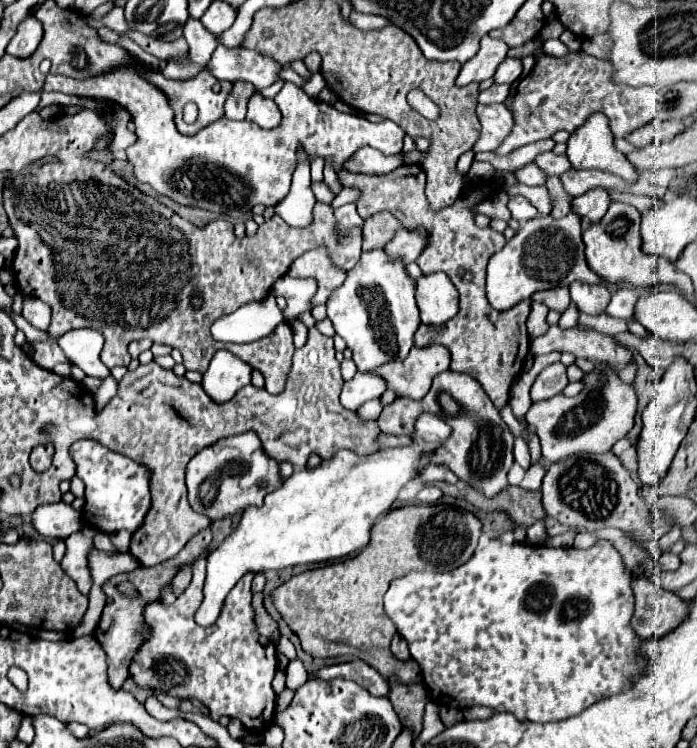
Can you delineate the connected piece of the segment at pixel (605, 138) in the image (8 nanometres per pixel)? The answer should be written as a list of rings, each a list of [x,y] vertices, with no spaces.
[[[595,112],[585,124],[567,140],[567,158],[573,168],[597,168],[613,172],[627,182],[637,180],[637,172],[625,154],[615,148],[615,138],[609,128],[609,120],[601,112]]]

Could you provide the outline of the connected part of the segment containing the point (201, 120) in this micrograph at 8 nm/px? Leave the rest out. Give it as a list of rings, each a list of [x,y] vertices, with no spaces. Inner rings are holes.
[[[145,70],[145,78],[153,80],[153,84],[159,86],[159,88],[169,96],[171,106],[173,106],[173,110],[175,110],[175,124],[177,124],[177,128],[179,128],[183,134],[197,134],[201,128],[207,128],[209,124],[213,124],[213,120],[219,120],[221,116],[225,116],[223,104],[225,104],[227,94],[231,92],[231,86],[233,86],[233,84],[221,82],[221,92],[217,94],[217,92],[213,92],[215,76],[211,76],[211,74],[205,72],[205,70],[201,72],[201,76],[197,74],[197,76],[189,78],[189,80],[167,80],[167,78],[163,78],[161,72]],[[187,102],[193,102],[193,104],[197,104],[197,108],[199,108],[199,118],[197,118],[197,122],[193,122],[193,124],[187,124],[187,122],[183,120],[183,108],[185,108]]]

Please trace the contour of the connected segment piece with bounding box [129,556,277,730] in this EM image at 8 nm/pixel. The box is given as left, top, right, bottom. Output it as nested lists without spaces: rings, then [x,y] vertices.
[[[207,556],[197,558],[193,564],[193,580],[175,604],[165,606],[156,601],[145,606],[145,624],[149,626],[151,636],[137,648],[129,664],[129,676],[145,690],[159,690],[179,698],[197,698],[209,708],[213,720],[219,720],[219,716],[239,718],[245,728],[261,730],[271,724],[271,714],[275,712],[271,680],[277,662],[275,644],[257,632],[255,610],[251,606],[253,576],[243,576],[241,584],[229,592],[217,624],[201,628],[195,622],[195,612],[201,606],[205,560]]]

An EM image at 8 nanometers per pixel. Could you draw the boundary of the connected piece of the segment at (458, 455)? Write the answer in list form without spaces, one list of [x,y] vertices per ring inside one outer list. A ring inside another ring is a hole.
[[[445,370],[435,376],[431,390],[421,400],[405,400],[395,398],[393,404],[387,404],[379,416],[379,428],[383,434],[411,434],[415,418],[423,412],[433,412],[441,416],[451,428],[453,436],[429,458],[433,464],[449,466],[459,480],[479,488],[485,496],[495,496],[503,488],[507,488],[507,472],[513,464],[513,432],[499,416],[489,396],[473,376],[465,376],[453,370]]]

